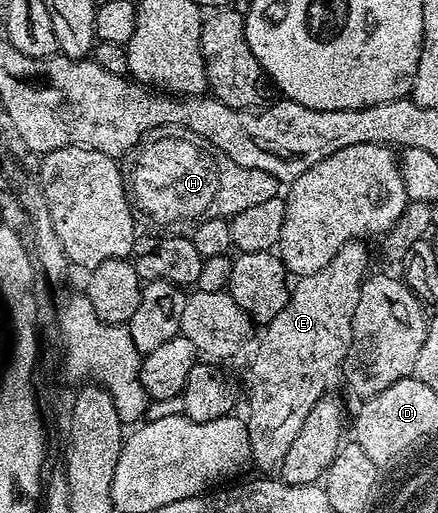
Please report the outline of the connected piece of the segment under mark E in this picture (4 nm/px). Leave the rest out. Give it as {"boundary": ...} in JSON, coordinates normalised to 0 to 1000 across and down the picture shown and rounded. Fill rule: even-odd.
{"boundary":[[[795,468],[783,481],[728,526],[708,538],[685,540],[667,556],[655,596],[628,612],[628,620],[603,641],[587,688],[568,710],[568,819],[564,817],[564,881],[596,912],[630,914],[646,885],[683,846],[692,815],[710,791],[744,766],[742,747],[760,723],[781,715],[797,669],[806,657],[806,614],[820,589],[824,558],[836,544],[833,520],[842,515],[842,491],[824,468]]]}

